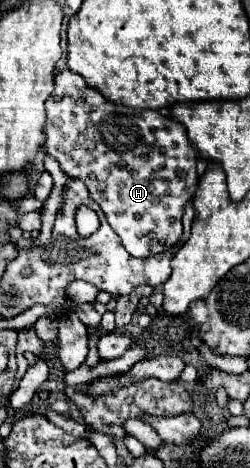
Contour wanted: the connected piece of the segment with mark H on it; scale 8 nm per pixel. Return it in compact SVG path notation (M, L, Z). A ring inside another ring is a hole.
M73 70L55 72L55 90L45 102L45 110L45 150L61 162L61 170L67 176L81 178L87 184L91 198L105 212L107 222L123 240L125 250L137 258L149 258L163 250L169 250L183 232L183 208L193 198L199 182L197 150L189 144L185 128L161 110L135 110L113 104L109 100L105 102L105 96L95 88L89 88L83 76Z

